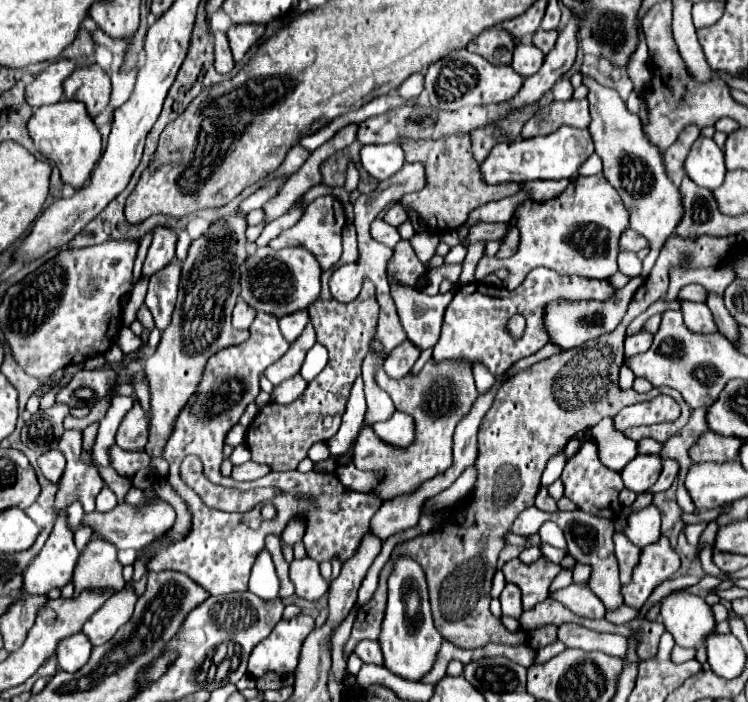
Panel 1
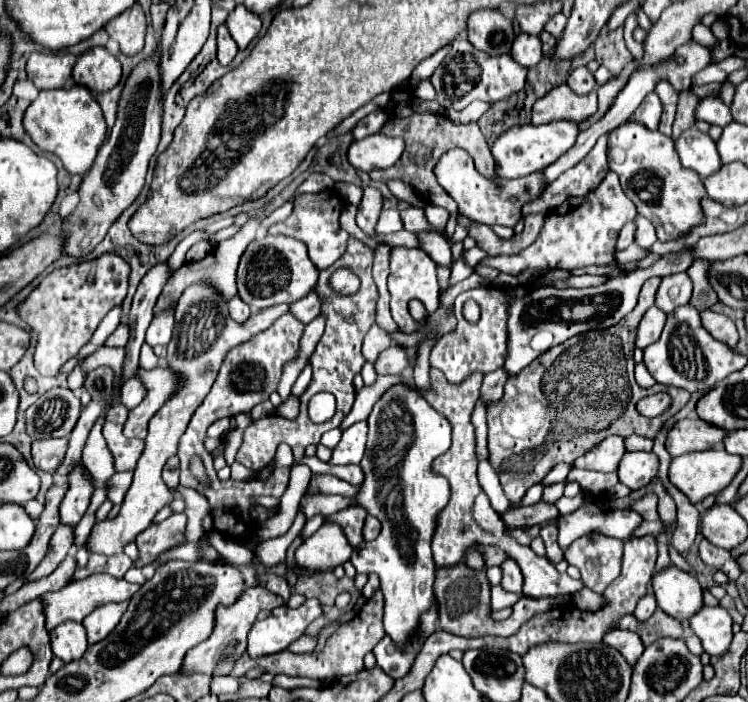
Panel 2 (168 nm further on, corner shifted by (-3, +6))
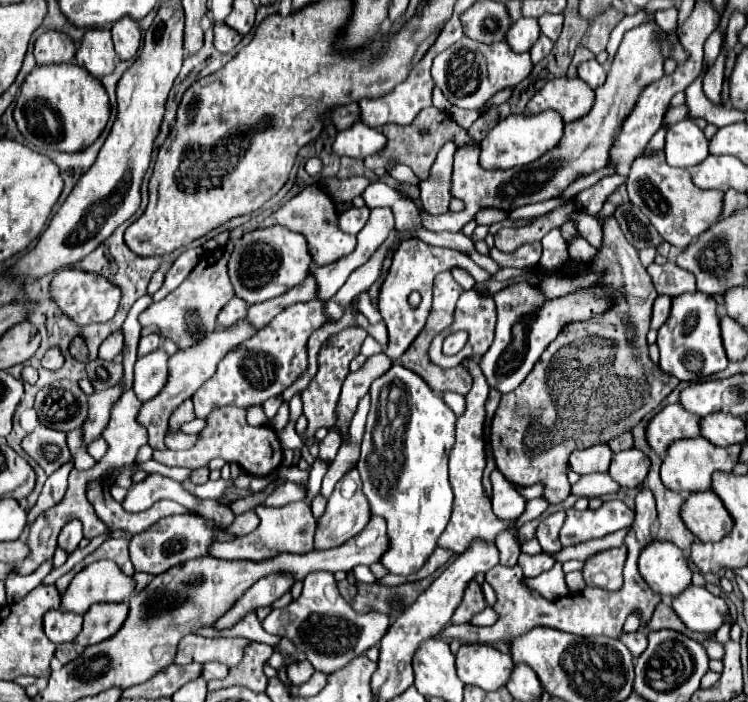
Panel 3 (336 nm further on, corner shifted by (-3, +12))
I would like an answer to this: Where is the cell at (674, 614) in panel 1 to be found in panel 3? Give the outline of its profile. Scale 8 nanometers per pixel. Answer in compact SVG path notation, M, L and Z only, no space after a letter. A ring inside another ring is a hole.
M653 540L639 556L639 572L661 598L673 600L691 586L691 568L683 552L671 544Z

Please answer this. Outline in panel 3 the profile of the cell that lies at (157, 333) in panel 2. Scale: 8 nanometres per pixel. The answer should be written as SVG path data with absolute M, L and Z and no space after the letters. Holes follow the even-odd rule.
M149 334L145 338L141 338L138 344L137 356L141 357L155 351L155 348L160 347L161 342L162 339L159 334Z

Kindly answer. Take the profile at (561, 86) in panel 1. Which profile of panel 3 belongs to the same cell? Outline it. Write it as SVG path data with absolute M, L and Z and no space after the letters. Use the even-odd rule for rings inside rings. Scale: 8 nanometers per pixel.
M589 60L589 62L581 62L577 68L577 76L587 82L591 88L597 88L605 82L605 68L597 62L597 60Z

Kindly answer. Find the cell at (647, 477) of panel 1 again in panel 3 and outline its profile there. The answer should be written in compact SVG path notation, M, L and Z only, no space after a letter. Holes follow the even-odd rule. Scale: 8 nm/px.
M631 448L613 454L609 476L623 488L639 488L647 478L649 468L651 468L649 458L641 450Z

